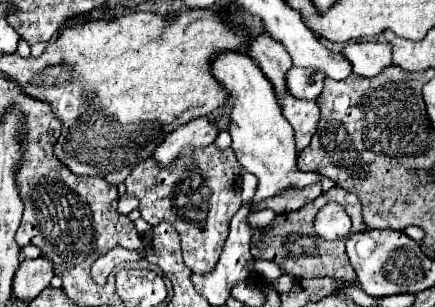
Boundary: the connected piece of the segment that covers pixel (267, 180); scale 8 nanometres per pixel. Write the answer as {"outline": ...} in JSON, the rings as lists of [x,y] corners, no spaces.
{"outline":[[[224,52],[218,54],[218,58],[212,60],[212,74],[214,78],[230,92],[230,98],[234,102],[234,110],[230,114],[230,134],[232,134],[232,150],[240,162],[240,166],[244,166],[248,172],[252,172],[258,178],[258,186],[256,186],[256,194],[254,194],[254,202],[260,202],[268,196],[278,196],[286,190],[298,190],[304,188],[308,184],[320,182],[320,174],[318,172],[302,172],[296,164],[296,144],[294,144],[294,132],[290,122],[282,116],[278,98],[270,86],[270,82],[266,80],[266,76],[262,74],[262,70],[254,64],[254,60],[248,54],[240,54],[240,52]]]}

